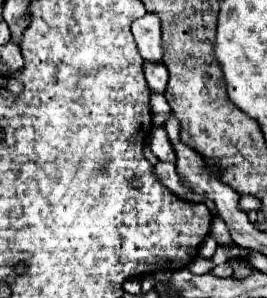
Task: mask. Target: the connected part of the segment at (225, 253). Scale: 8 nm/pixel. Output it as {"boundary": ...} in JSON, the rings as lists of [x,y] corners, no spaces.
{"boundary":[[[232,242],[230,246],[220,246],[220,244],[218,244],[218,248],[216,248],[216,252],[211,260],[212,263],[217,266],[228,262],[228,260],[232,260],[232,258],[248,258],[248,256],[250,256],[250,250],[240,248],[240,246],[236,246],[236,244]]]}

